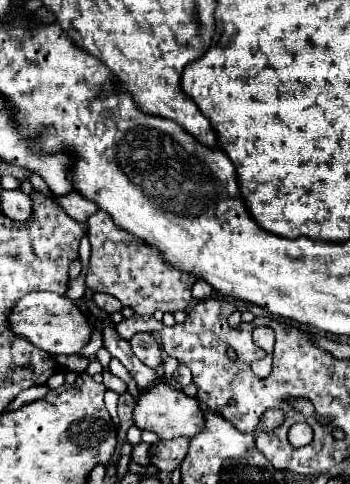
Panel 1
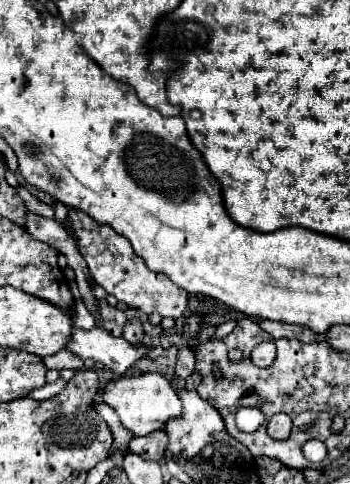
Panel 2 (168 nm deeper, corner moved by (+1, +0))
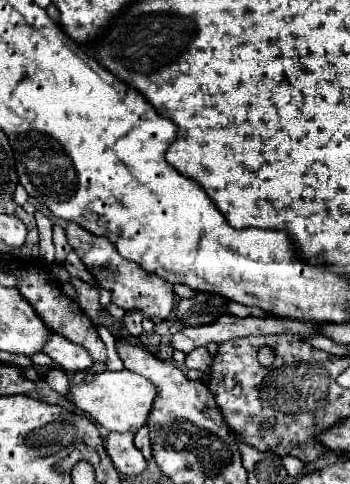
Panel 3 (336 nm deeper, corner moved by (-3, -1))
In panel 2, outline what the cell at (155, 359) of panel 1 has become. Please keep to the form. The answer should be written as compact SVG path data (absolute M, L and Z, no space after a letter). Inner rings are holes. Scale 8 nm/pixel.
M131 319L127 325L125 325L125 329L123 329L123 337L129 341L129 343L137 343L137 341L141 341L145 335L143 335L143 327L141 327L141 323L137 321L137 319Z

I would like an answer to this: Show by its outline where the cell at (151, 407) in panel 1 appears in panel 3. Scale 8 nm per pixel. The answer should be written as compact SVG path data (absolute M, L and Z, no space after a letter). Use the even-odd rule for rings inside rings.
M129 370L101 372L95 376L91 384L83 384L83 382L75 384L71 386L71 392L69 392L71 402L81 410L85 410L95 422L99 422L111 432L131 432L131 434L139 432L141 426L147 426L157 394L159 390L151 380Z

